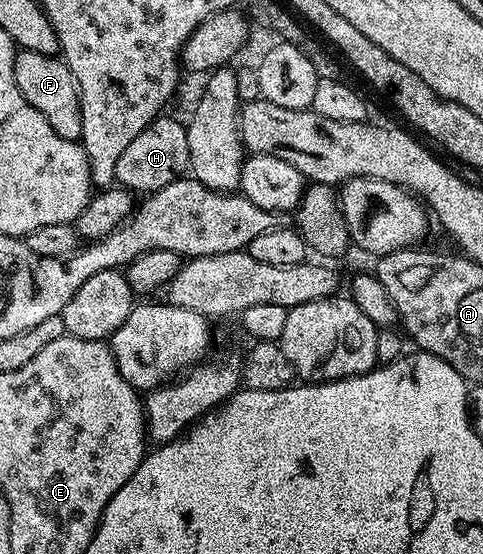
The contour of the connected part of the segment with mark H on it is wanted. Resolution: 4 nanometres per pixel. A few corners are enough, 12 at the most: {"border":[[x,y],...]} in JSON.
{"border":[[159,114],[116,160],[115,181],[149,194],[190,167],[186,124]]}

